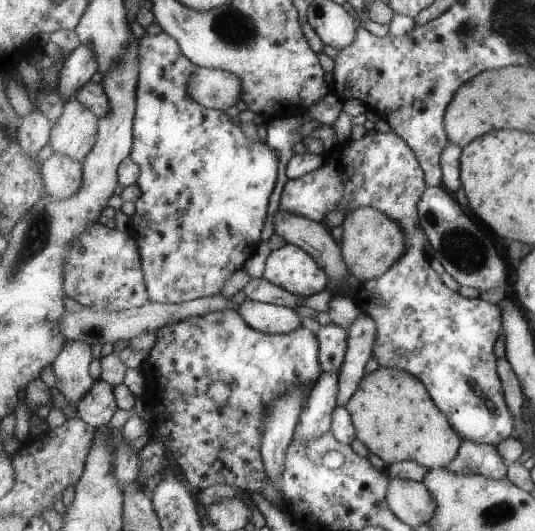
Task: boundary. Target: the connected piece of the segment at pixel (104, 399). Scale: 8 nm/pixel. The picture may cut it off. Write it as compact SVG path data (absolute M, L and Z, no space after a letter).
M102 378L77 404L77 416L96 429L112 425L112 418L118 410L114 386Z

